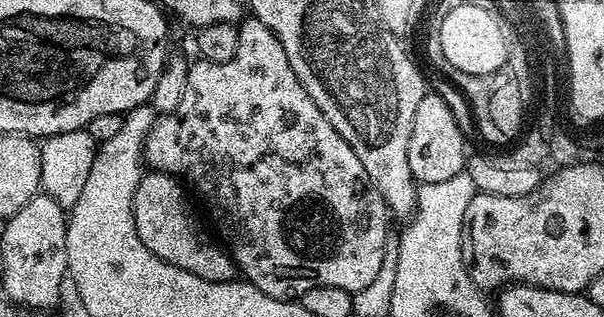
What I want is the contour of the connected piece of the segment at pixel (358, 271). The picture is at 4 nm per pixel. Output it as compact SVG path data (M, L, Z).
M246 16L241 19L238 26L240 44L236 47L236 56L227 62L207 62L198 60L187 69L188 88L184 88L184 96L180 104L170 114L163 114L154 123L148 132L144 147L144 162L151 171L160 174L173 174L187 187L195 186L208 201L214 205L214 226L218 229L217 237L224 243L225 249L235 266L238 267L241 277L251 282L260 292L273 298L297 299L308 288L320 284L332 284L332 288L344 288L355 292L364 289L379 275L380 266L384 261L384 252L388 231L386 231L386 218L388 211L386 201L380 196L376 184L364 172L364 164L348 148L348 140L328 124L324 112L316 108L316 100L308 96L304 84L292 72L292 64L288 64L288 56L284 52L284 44L276 40L276 36L258 18Z

